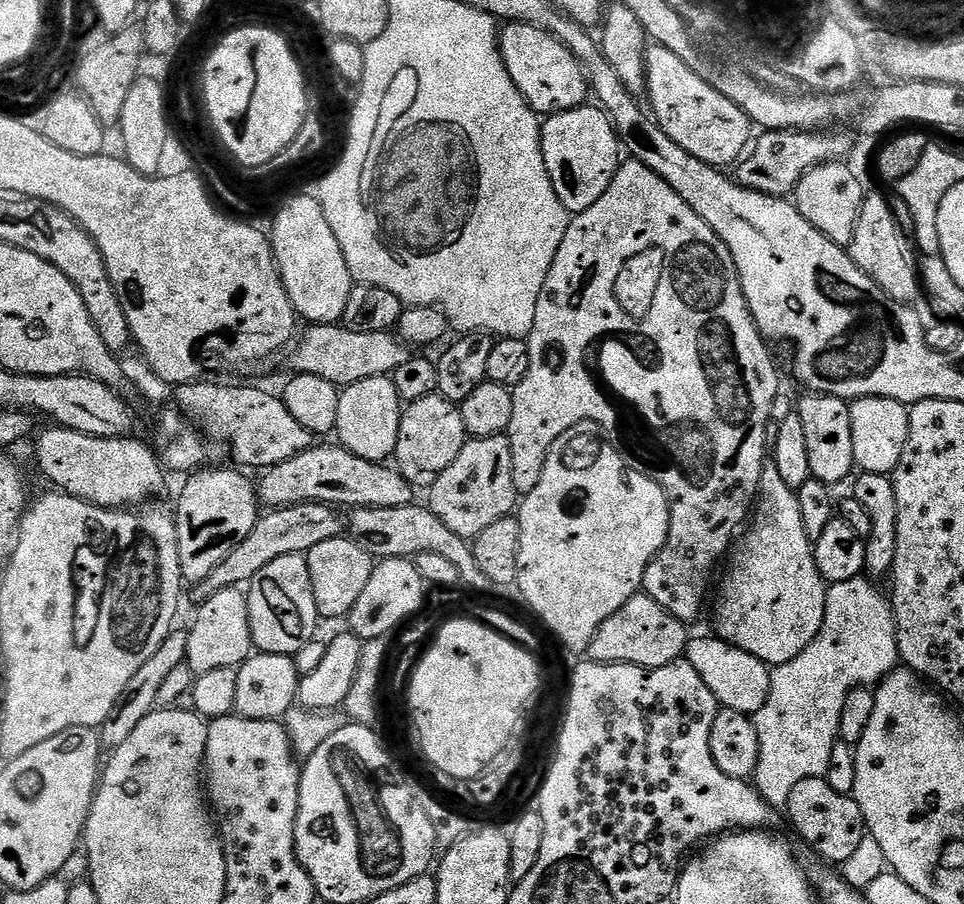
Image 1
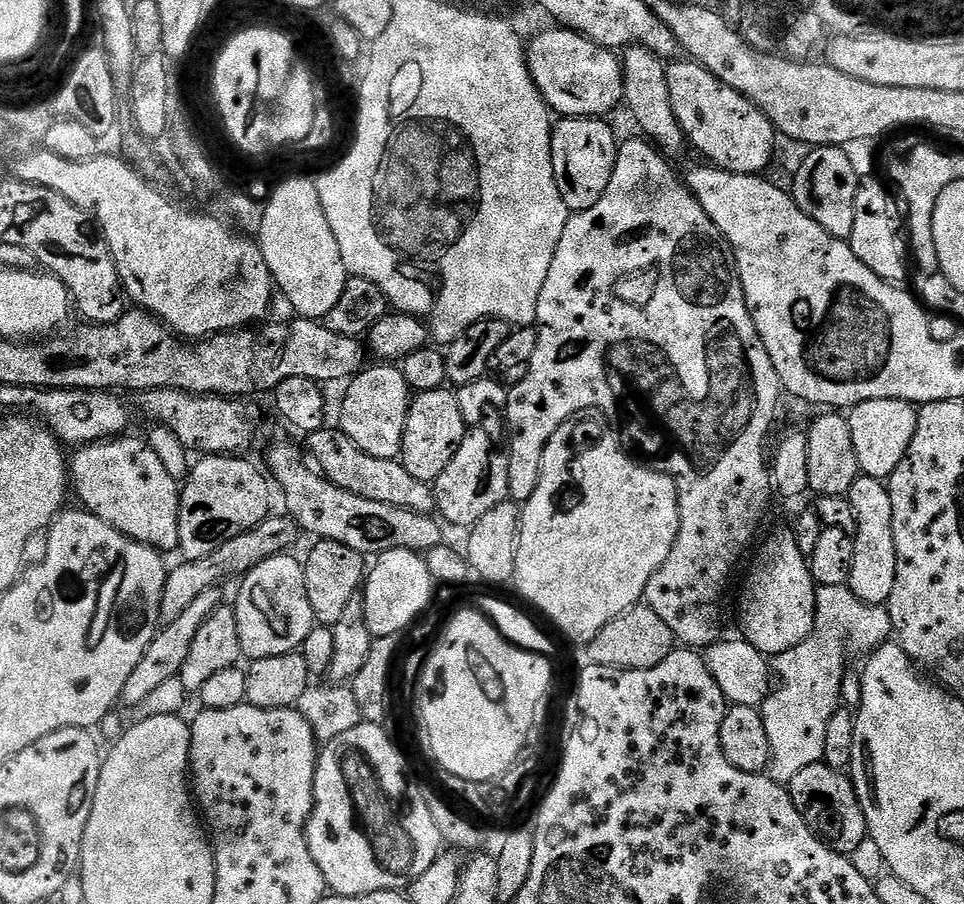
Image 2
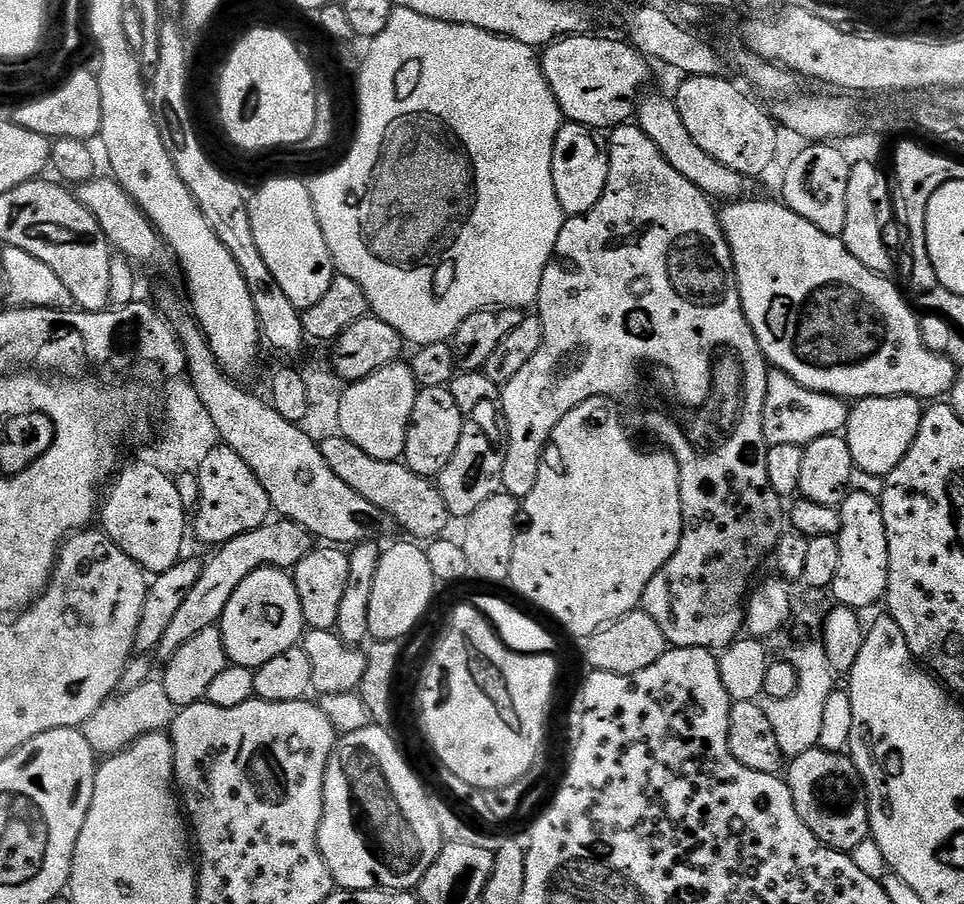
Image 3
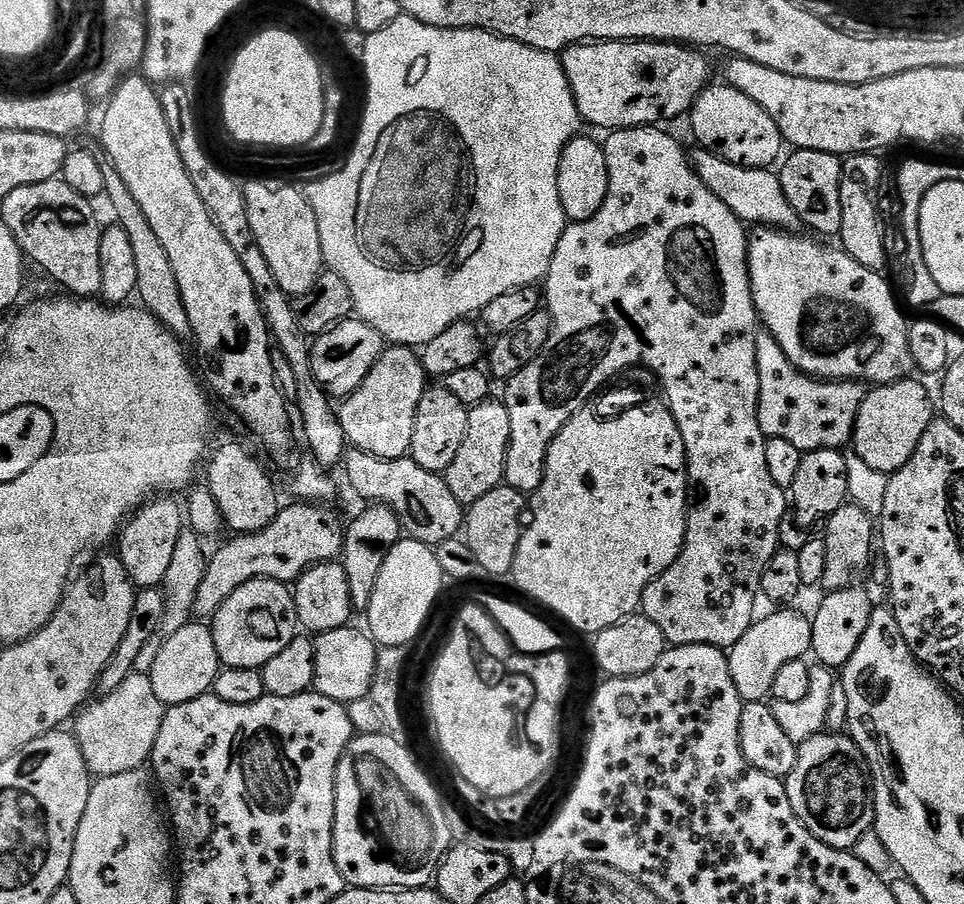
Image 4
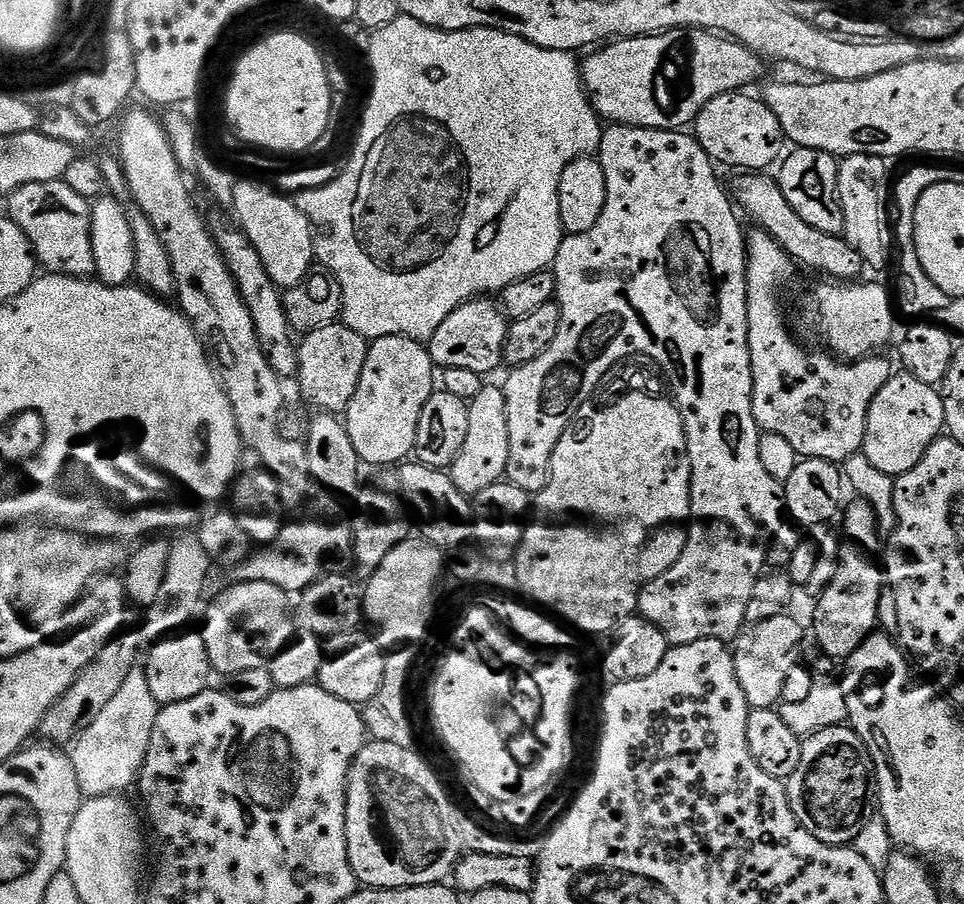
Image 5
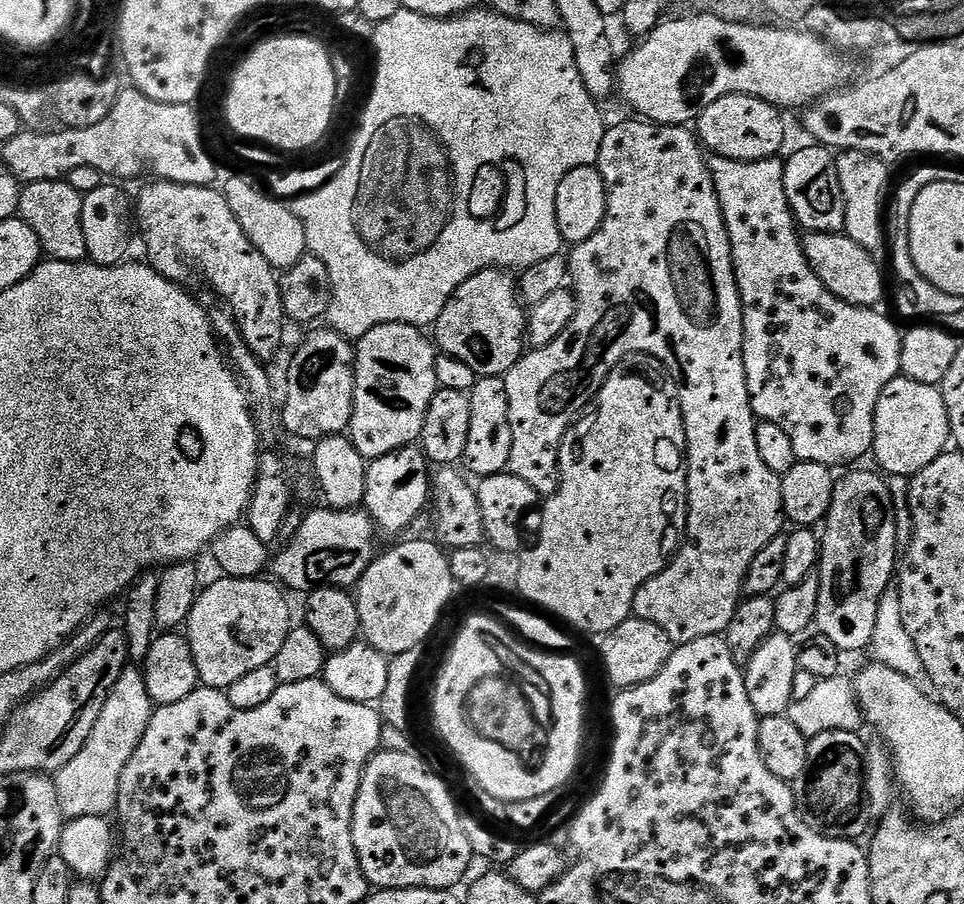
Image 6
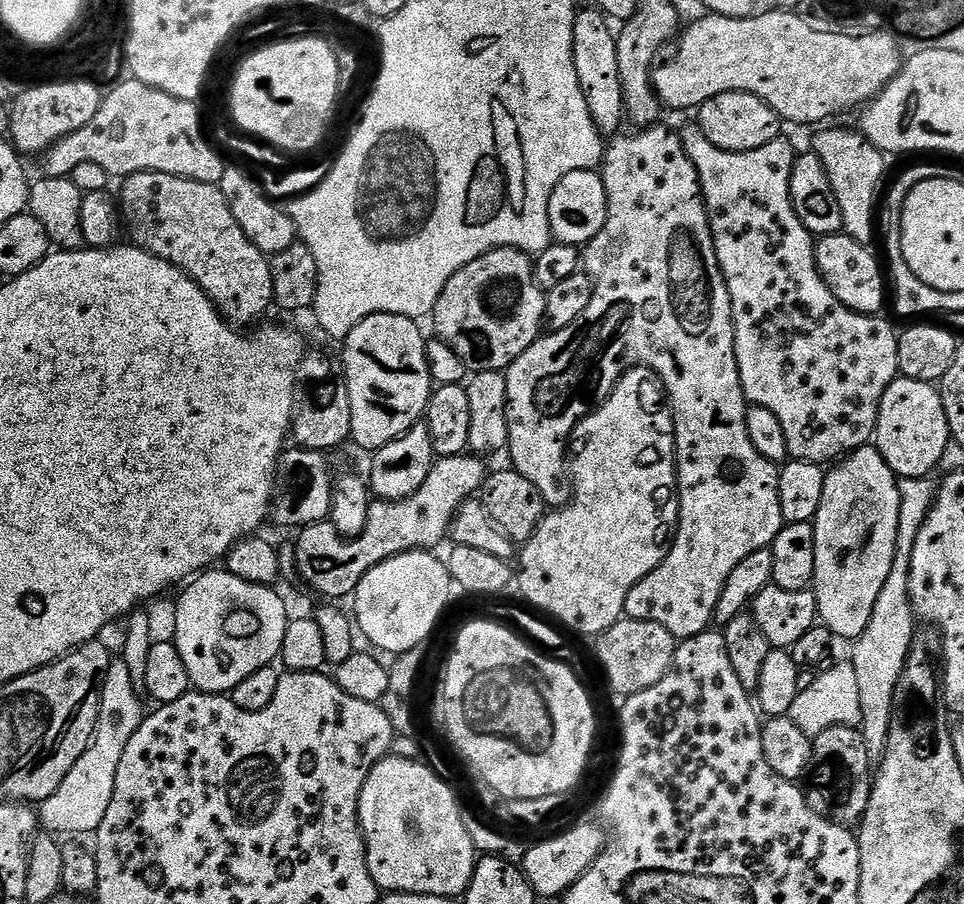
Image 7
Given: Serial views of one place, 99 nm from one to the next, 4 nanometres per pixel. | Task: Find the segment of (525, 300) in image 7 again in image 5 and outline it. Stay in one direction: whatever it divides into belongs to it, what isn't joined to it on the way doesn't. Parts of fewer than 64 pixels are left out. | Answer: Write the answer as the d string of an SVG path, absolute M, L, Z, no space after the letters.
M477 298L466 301L427 340L426 347L433 365L440 370L463 366L466 370L489 374L504 364L504 343L508 337L509 323L504 309L495 299Z

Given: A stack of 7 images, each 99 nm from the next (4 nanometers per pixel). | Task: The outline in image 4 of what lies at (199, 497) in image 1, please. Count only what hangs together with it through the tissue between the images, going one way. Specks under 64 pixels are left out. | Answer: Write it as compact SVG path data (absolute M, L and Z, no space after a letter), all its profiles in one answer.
M224 444L207 461L208 481L206 487L214 496L217 508L221 512L223 523L236 534L257 532L275 518L282 507L282 501L276 497L276 488L268 477L268 472L240 444Z

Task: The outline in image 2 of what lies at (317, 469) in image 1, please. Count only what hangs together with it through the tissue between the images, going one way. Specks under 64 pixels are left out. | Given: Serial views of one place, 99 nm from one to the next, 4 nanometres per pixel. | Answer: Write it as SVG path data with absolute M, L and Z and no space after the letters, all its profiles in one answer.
M325 426L316 432L307 433L306 440L308 440L307 455L334 486L342 490L350 490L362 498L370 498L370 502L382 502L429 514L436 512L436 494L433 485L418 482L418 478L413 478L399 459L387 460L366 454L357 444L350 442L348 435L336 426L332 428Z

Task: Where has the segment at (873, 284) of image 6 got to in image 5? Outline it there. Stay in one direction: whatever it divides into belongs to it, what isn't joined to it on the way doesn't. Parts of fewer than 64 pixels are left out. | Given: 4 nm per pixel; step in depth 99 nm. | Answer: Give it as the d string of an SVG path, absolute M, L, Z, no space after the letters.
M740 174L736 181L730 184L730 192L735 203L742 209L743 215L754 220L759 229L768 232L786 250L786 254L793 260L814 268L818 272L825 272L825 277L836 282L852 282L857 279L860 271L865 271L864 259L850 246L843 236L822 234L822 230L814 230L803 218L798 218L786 202L786 194L782 194L779 179L768 177L768 174Z

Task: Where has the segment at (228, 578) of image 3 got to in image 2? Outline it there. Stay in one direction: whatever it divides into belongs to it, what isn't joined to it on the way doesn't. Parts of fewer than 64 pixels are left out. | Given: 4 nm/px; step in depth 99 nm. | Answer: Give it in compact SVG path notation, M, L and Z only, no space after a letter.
M211 588L206 590L206 594L198 594L198 598L194 598L194 602L190 602L190 606L184 613L178 614L178 618L174 618L174 622L164 624L157 631L146 654L142 654L142 662L138 662L134 674L130 674L130 678L126 681L126 686L120 695L122 704L133 710L139 709L140 704L146 702L146 697L157 686L162 686L162 682L170 682L179 677L182 662L186 662L186 657L190 654L190 646L194 642L198 630L202 630L205 622L215 614L217 608L221 607L220 594L222 594L220 588Z

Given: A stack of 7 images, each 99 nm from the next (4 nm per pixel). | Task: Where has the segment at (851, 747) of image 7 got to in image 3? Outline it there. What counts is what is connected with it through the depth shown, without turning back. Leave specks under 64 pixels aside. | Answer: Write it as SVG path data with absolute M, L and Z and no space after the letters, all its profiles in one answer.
M824 746L811 748L806 754L791 757L786 779L802 822L827 848L851 854L858 842L869 839L868 795L851 755L827 752Z

